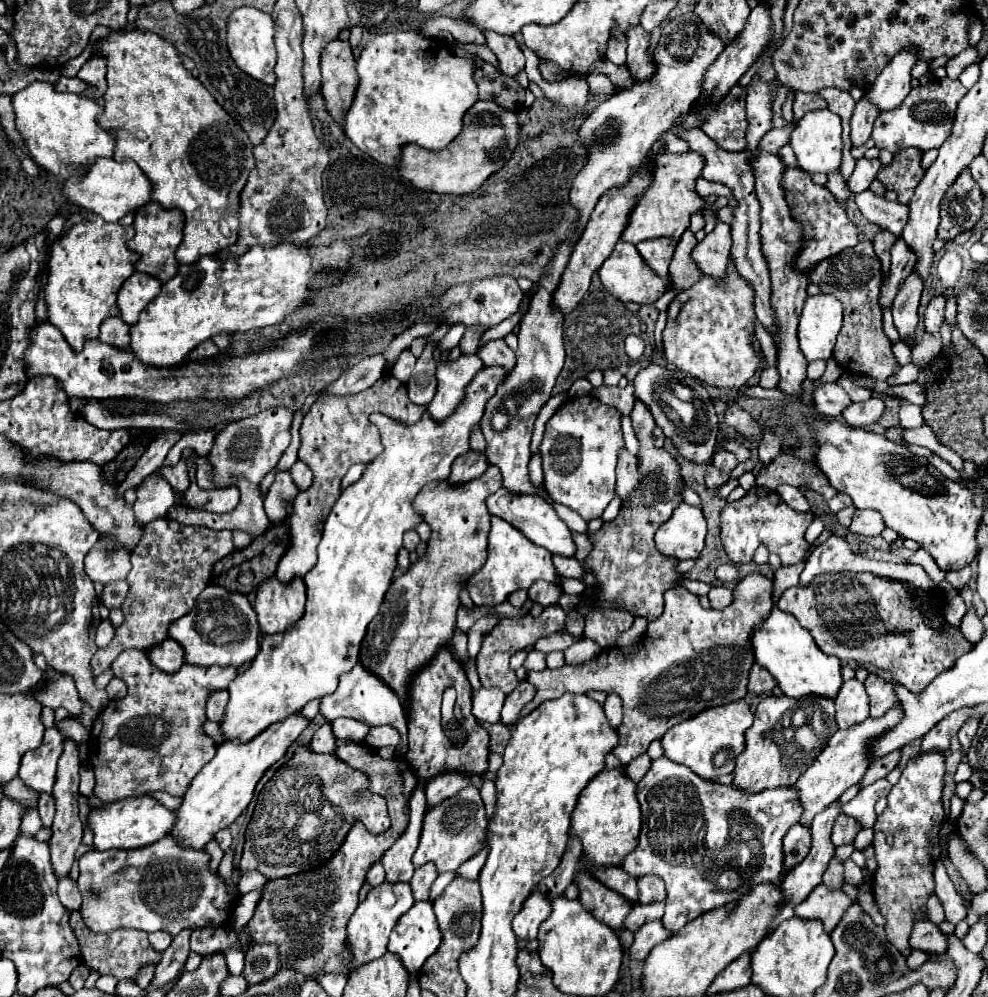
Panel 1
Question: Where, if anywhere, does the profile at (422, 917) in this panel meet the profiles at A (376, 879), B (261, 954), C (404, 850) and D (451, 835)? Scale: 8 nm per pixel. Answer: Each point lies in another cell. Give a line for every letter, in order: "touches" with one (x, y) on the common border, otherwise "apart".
A: apart
B: apart
C: apart
D: apart

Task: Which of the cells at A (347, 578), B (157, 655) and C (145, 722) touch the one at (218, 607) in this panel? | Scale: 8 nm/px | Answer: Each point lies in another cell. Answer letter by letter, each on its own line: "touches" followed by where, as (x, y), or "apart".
A: touches (258, 649)
B: touches (181, 645)
C: touches (210, 666)

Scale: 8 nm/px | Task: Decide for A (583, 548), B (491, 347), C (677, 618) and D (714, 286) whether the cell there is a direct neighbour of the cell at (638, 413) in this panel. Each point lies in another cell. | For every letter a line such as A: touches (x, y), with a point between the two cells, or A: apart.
A: touches (591, 546)
B: apart
C: touches (658, 616)
D: apart

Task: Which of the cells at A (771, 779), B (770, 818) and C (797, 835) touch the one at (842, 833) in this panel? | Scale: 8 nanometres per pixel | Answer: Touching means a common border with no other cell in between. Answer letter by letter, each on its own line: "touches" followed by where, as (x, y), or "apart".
A: apart
B: apart
C: apart

